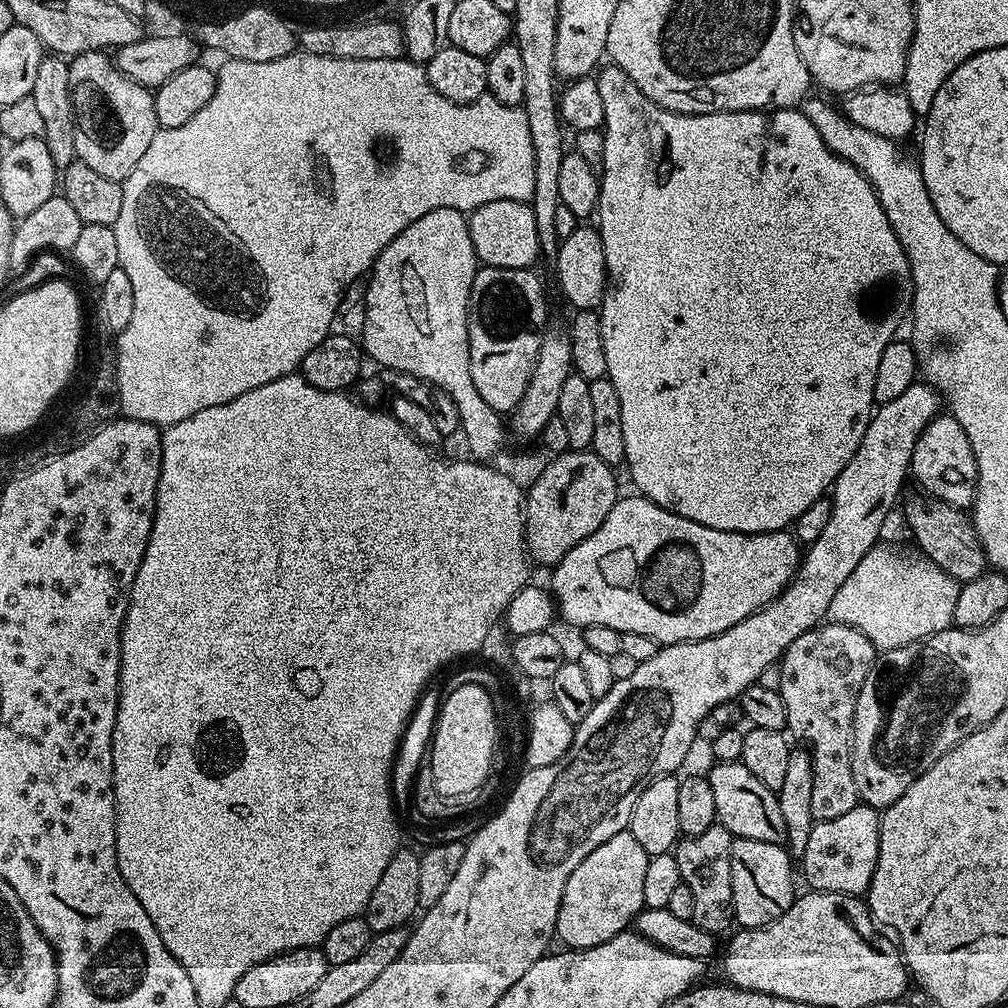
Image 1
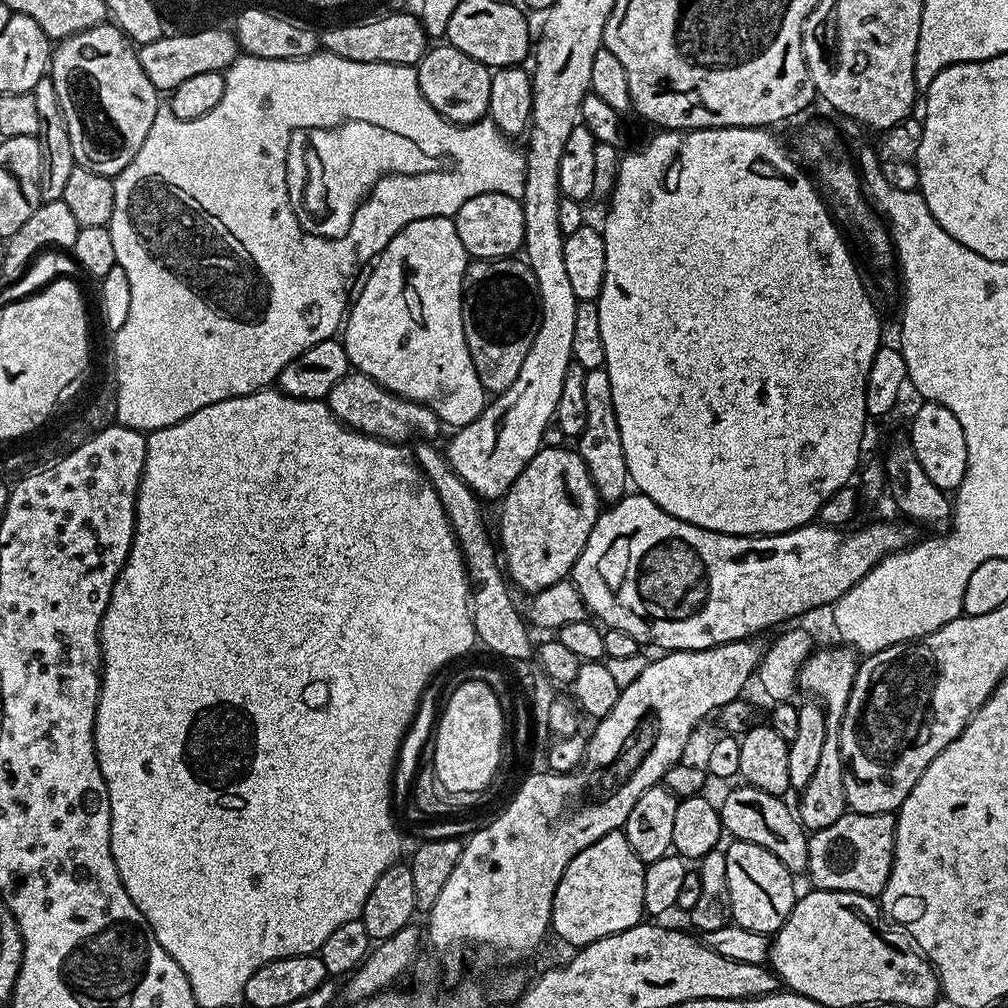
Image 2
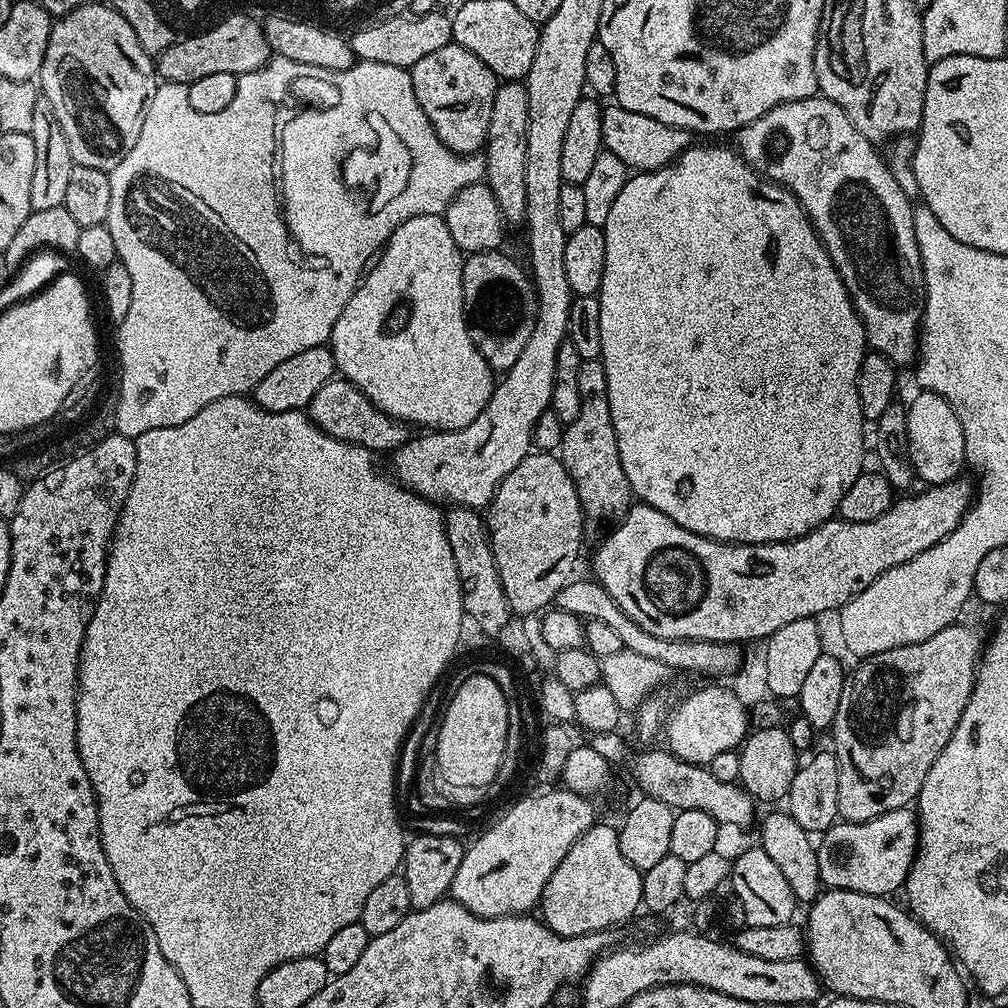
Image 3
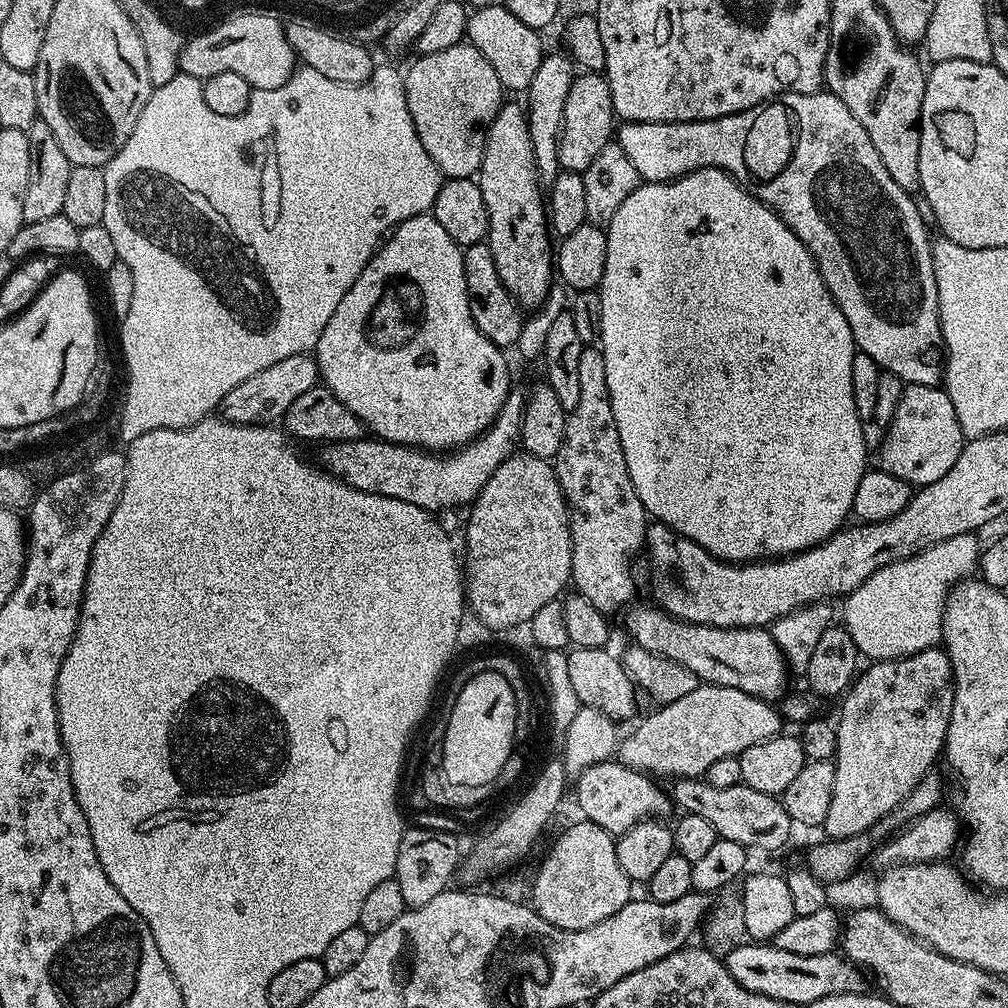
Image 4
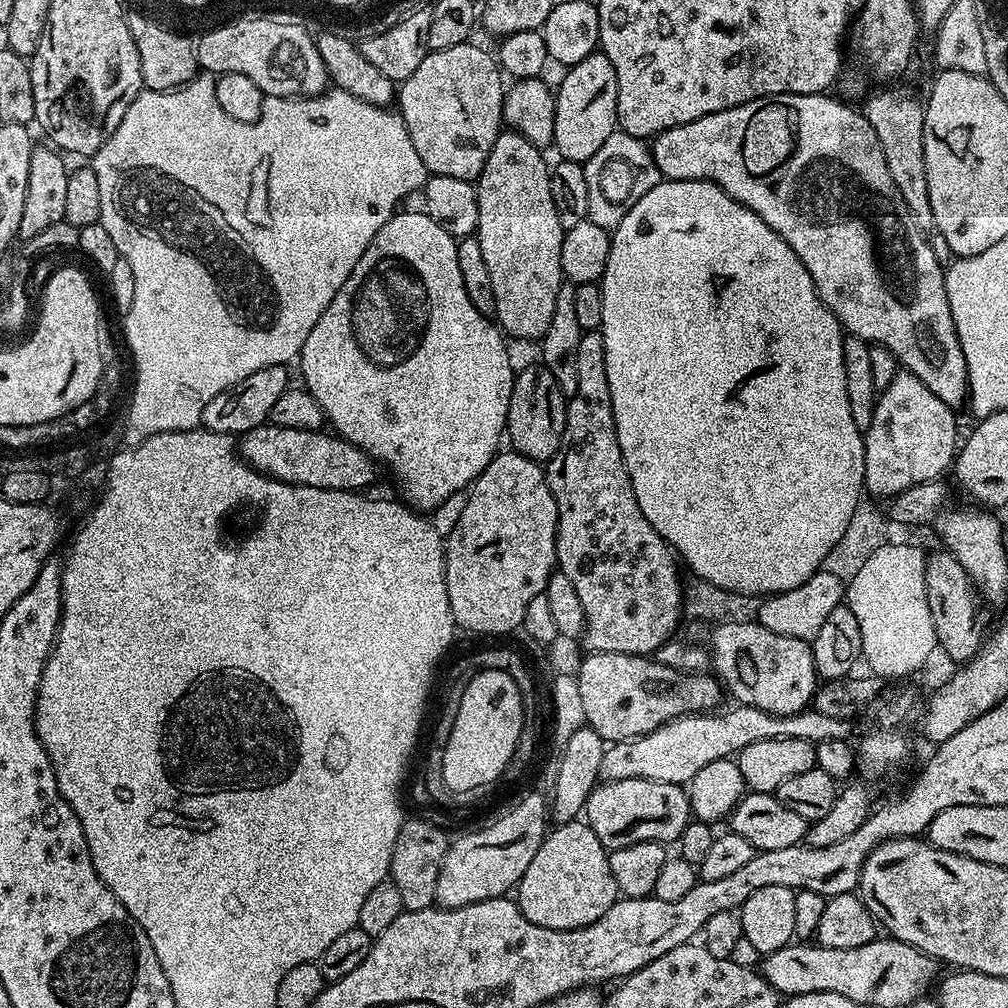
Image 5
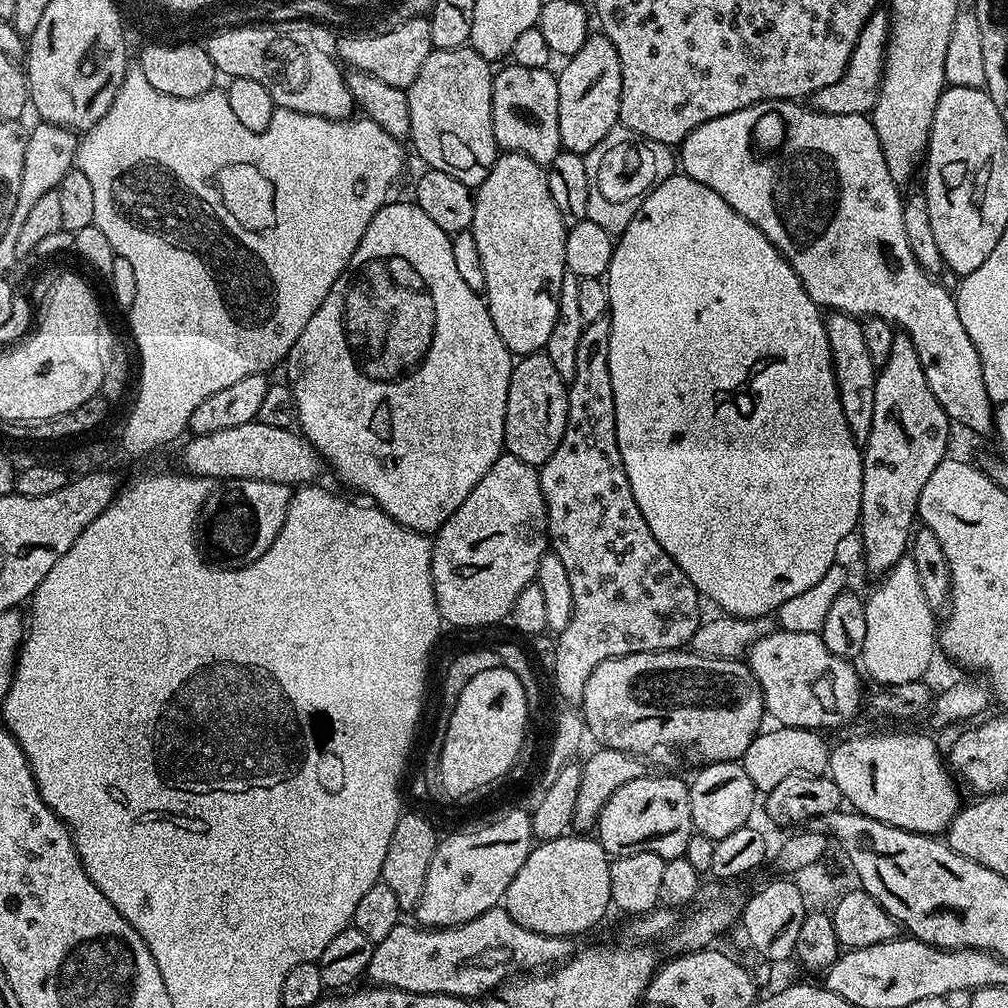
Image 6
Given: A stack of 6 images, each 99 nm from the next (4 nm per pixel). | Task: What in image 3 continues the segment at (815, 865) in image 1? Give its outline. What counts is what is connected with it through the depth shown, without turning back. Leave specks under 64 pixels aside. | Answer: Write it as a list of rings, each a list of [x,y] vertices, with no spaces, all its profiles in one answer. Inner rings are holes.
[[[911,807],[890,810],[878,818],[870,818],[862,822],[837,822],[819,837],[816,844],[818,854],[818,874],[821,885],[825,889],[841,888],[858,894],[891,897],[892,891],[903,889],[908,879],[912,863],[916,857],[916,848],[920,844],[920,822]]]

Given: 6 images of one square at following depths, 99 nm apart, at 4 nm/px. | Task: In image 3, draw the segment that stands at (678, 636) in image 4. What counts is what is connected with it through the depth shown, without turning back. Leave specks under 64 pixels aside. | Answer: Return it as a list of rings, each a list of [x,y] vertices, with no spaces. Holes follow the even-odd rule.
[[[573,578],[569,580],[566,586],[562,586],[562,590],[556,595],[554,601],[555,607],[570,610],[570,614],[579,616],[585,622],[590,620],[606,622],[606,626],[612,627],[614,634],[618,634],[618,638],[622,638],[624,647],[634,650],[634,654],[643,654],[646,658],[654,658],[665,664],[670,670],[685,668],[688,672],[705,672],[706,675],[712,676],[708,678],[720,678],[716,676],[724,675],[727,677],[729,674],[736,672],[741,665],[742,652],[735,644],[706,642],[705,640],[656,638],[649,631],[642,630],[642,626],[638,626],[638,622],[626,618],[622,606],[618,606],[618,602],[614,602],[614,598],[610,598],[610,594],[606,594],[606,590],[596,579],[587,579]]]

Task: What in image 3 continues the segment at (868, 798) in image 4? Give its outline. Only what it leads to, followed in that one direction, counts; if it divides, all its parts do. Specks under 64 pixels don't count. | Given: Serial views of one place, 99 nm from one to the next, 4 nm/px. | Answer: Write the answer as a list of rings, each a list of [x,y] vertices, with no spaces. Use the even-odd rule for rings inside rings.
[[[957,622],[938,630],[934,638],[926,638],[926,642],[914,642],[910,646],[898,646],[894,650],[879,652],[873,656],[861,659],[856,669],[851,669],[847,677],[844,689],[842,690],[842,702],[838,702],[838,714],[834,718],[830,735],[836,743],[834,755],[838,762],[838,810],[840,811],[839,819],[847,822],[862,822],[870,818],[878,818],[890,810],[909,807],[919,796],[922,790],[922,782],[926,782],[926,774],[930,774],[930,766],[934,766],[938,754],[950,742],[950,734],[954,734],[954,726],[958,726],[958,718],[962,718],[962,710],[966,710],[966,702],[970,702],[972,687],[976,681],[976,669],[979,665],[982,655],[982,640],[972,628],[967,628],[964,622]]]

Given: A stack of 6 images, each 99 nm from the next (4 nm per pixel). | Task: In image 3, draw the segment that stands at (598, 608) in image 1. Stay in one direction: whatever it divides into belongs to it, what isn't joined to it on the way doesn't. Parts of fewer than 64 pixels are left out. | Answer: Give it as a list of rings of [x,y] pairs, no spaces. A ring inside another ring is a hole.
[[[957,478],[945,484],[934,484],[925,487],[923,489],[925,492],[913,491],[911,494],[901,495],[904,497],[901,500],[899,497],[893,503],[892,508],[886,510],[886,514],[882,514],[873,520],[842,520],[833,518],[826,521],[822,526],[810,530],[806,535],[800,536],[797,540],[779,540],[773,544],[728,544],[725,540],[713,540],[711,536],[694,534],[690,530],[678,526],[678,522],[674,522],[674,518],[666,518],[666,514],[662,514],[662,510],[654,510],[654,506],[636,502],[629,508],[623,520],[613,527],[616,529],[597,546],[596,553],[592,556],[591,575],[604,587],[606,594],[610,594],[610,598],[614,598],[614,602],[618,602],[618,606],[622,606],[626,618],[638,622],[638,626],[642,626],[642,630],[649,631],[656,638],[705,640],[706,642],[722,642],[723,644],[735,644],[737,646],[743,645],[752,639],[768,639],[780,627],[787,626],[790,622],[798,622],[799,619],[815,618],[824,610],[843,608],[858,594],[862,594],[862,590],[866,590],[866,586],[874,583],[886,570],[890,570],[902,562],[910,562],[910,558],[918,558],[918,554],[922,554],[922,550],[930,550],[930,546],[942,542],[942,538],[949,536],[960,525],[962,518],[968,513],[969,508],[972,507],[974,484],[971,479],[969,479],[970,481],[964,479]]]

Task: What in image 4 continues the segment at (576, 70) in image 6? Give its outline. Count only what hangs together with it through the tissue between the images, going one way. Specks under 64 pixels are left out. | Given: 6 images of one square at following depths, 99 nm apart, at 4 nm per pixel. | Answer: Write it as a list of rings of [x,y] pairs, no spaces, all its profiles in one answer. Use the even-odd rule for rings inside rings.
[[[581,71],[573,79],[570,94],[566,94],[566,110],[562,110],[558,146],[558,162],[561,169],[581,174],[585,172],[590,162],[594,162],[594,158],[598,158],[598,154],[602,154],[604,147],[613,139],[612,120],[614,121],[614,113],[607,79],[599,72]]]

